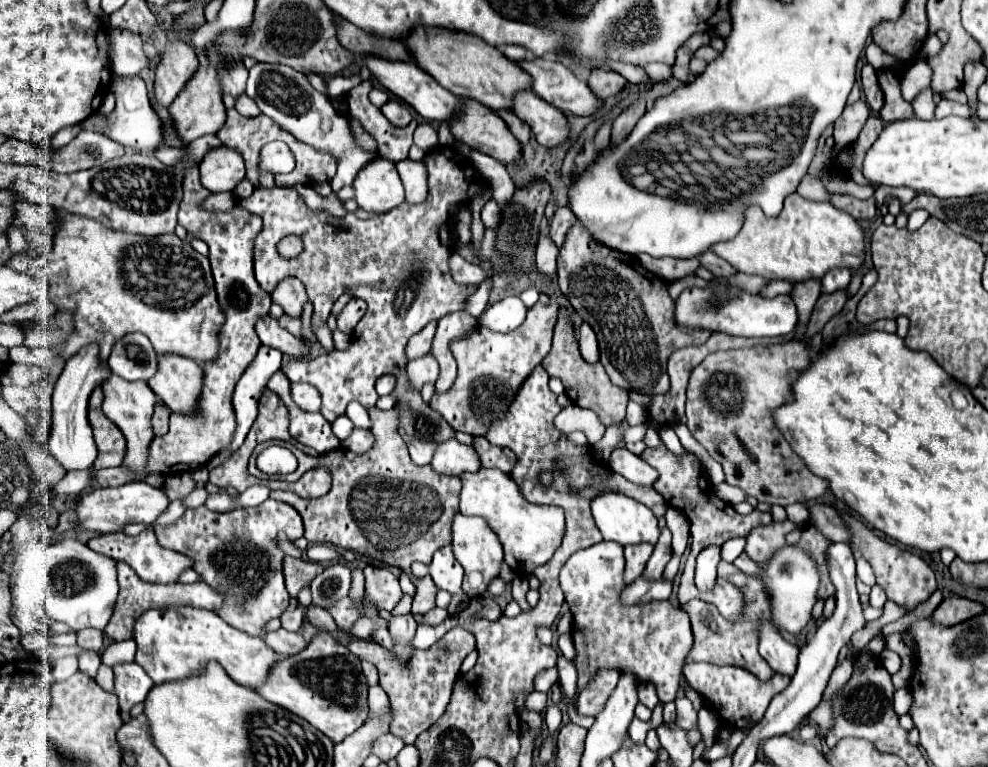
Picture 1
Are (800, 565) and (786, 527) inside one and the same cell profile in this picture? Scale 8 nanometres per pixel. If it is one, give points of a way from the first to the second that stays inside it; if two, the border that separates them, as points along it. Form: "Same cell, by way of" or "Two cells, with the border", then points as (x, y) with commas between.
Two cells, with the border (745, 552), (750, 559), (753, 559), (761, 568), (764, 568), (772, 560), (772, 557), (787, 544)

